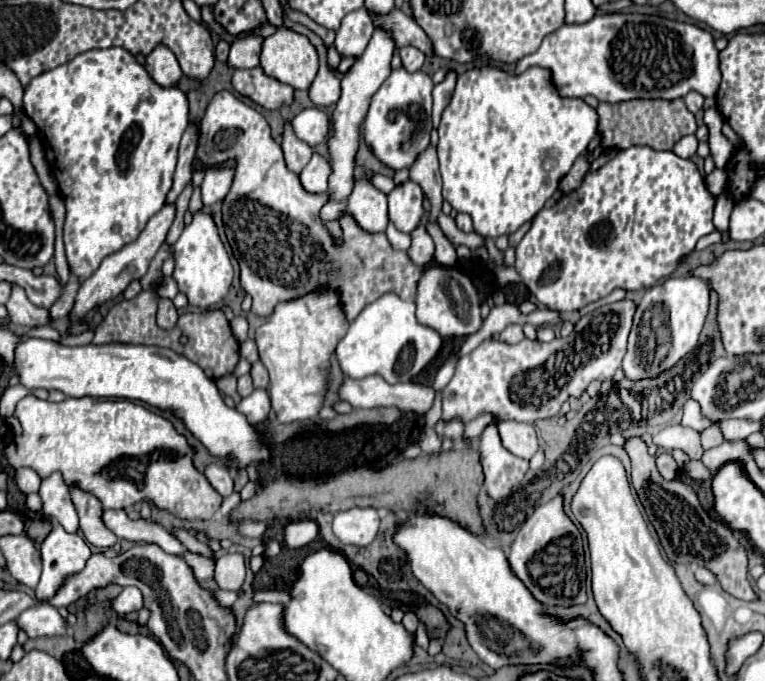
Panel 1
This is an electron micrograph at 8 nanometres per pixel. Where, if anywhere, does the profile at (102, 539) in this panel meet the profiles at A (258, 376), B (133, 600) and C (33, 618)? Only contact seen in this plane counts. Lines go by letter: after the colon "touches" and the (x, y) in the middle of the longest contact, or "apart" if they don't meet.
A: apart
B: apart
C: apart

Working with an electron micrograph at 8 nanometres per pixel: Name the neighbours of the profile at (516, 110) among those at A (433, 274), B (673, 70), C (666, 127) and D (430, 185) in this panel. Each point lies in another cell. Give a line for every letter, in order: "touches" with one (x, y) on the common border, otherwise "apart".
A: apart
B: touches (552, 80)
C: touches (597, 120)
D: touches (439, 173)

